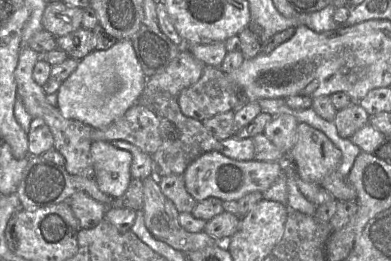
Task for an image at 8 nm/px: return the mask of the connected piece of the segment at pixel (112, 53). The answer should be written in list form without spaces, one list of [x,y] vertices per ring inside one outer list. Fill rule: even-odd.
[[[117,40],[107,50],[93,50],[75,71],[62,82],[58,91],[58,106],[67,119],[82,122],[92,128],[104,128],[120,118],[138,102],[145,88],[146,76],[131,40]]]

